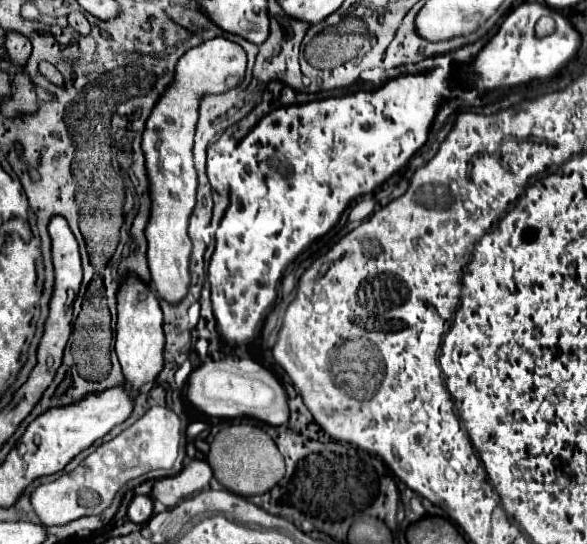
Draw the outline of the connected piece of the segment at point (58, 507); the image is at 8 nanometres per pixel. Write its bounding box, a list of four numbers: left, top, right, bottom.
[32,407,180,525]

